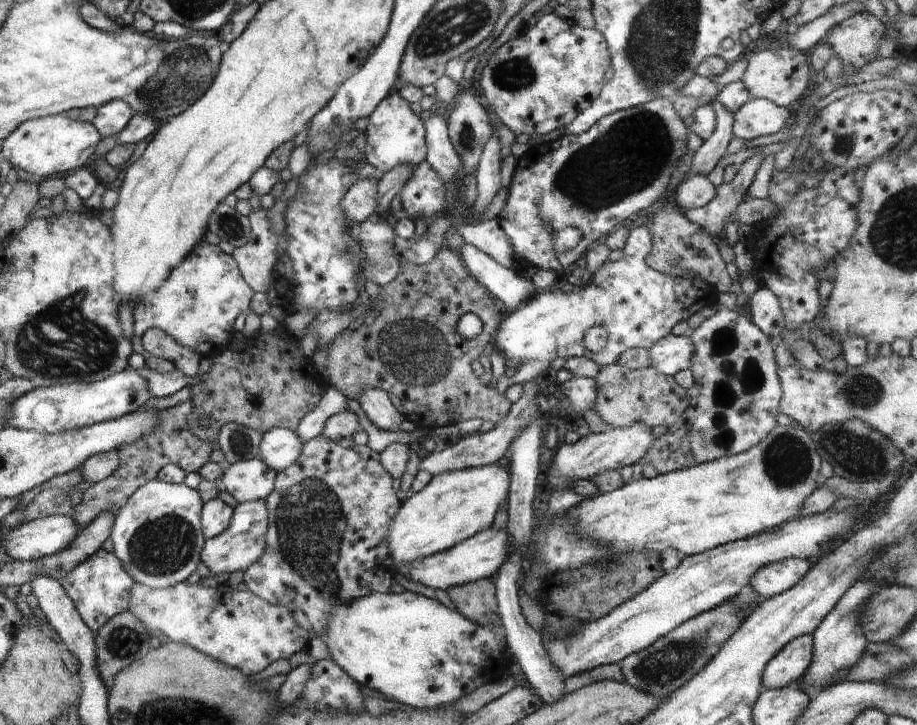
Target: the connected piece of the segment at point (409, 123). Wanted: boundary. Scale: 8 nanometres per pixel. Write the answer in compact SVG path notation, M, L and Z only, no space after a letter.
M396 90L392 91L371 114L364 134L367 139L363 149L365 158L376 170L383 173L398 165L409 165L415 168L427 160L423 120L420 115L414 113L410 103L404 100Z

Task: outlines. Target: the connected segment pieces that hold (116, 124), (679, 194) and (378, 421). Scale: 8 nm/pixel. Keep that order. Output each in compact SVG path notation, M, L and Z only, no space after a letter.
M114 99L106 104L101 104L97 108L96 116L91 121L100 134L114 136L126 128L134 115L135 112L125 100Z
M694 175L681 182L672 198L685 212L706 206L716 196L715 186L706 175Z
M366 389L357 398L367 417L380 429L385 431L399 430L405 421L387 392L380 389Z

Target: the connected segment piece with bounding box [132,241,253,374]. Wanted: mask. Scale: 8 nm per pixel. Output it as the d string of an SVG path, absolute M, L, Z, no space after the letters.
M199 242L190 256L168 273L158 289L135 303L132 342L135 351L142 354L146 366L162 374L175 369L173 362L156 358L143 347L143 334L149 328L163 330L178 344L191 348L201 357L215 356L220 353L218 348L232 344L234 320L246 312L252 302L253 288L242 272L238 272L238 267L235 258L218 245Z

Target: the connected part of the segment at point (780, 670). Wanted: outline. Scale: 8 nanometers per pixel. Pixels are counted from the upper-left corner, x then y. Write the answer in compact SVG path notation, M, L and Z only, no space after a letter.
M813 636L793 638L766 665L762 684L766 689L793 686L805 675L813 655Z

